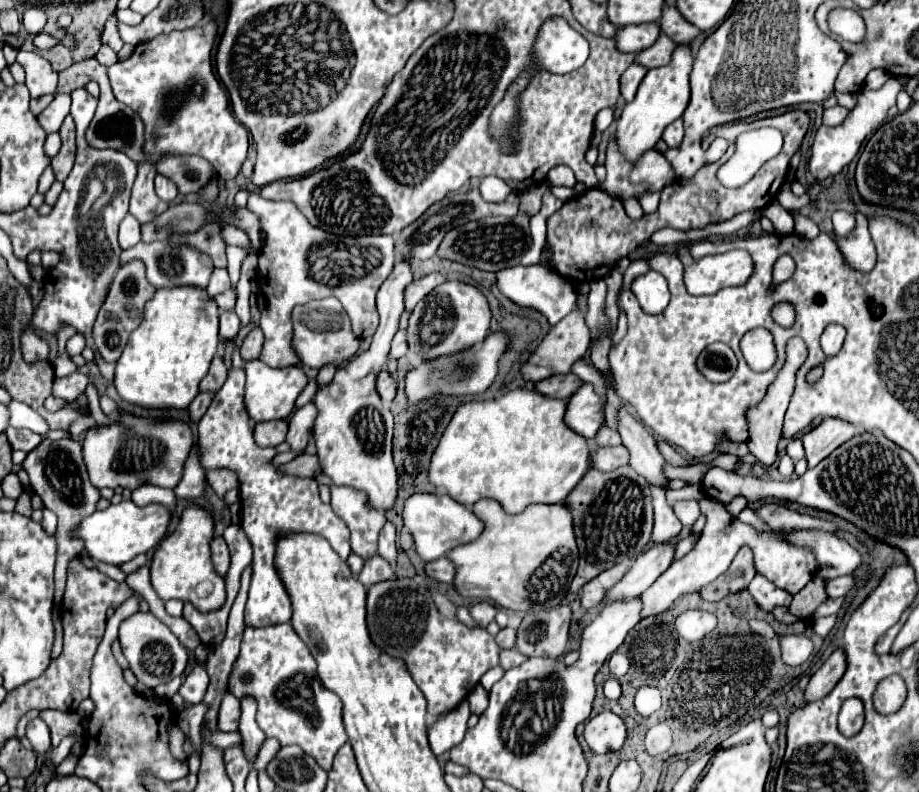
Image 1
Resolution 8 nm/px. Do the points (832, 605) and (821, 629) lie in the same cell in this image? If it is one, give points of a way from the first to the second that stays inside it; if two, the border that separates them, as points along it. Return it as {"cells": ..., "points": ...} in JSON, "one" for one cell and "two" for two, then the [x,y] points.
{"cells":"two","points":[[811,622],[815,621],[817,618],[820,617],[830,615],[837,616]]}

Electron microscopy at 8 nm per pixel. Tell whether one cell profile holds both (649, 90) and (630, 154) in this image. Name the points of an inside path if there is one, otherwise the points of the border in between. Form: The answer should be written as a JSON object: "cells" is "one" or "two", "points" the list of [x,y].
{"cells":"one","points":[[642,103],[638,138]]}

